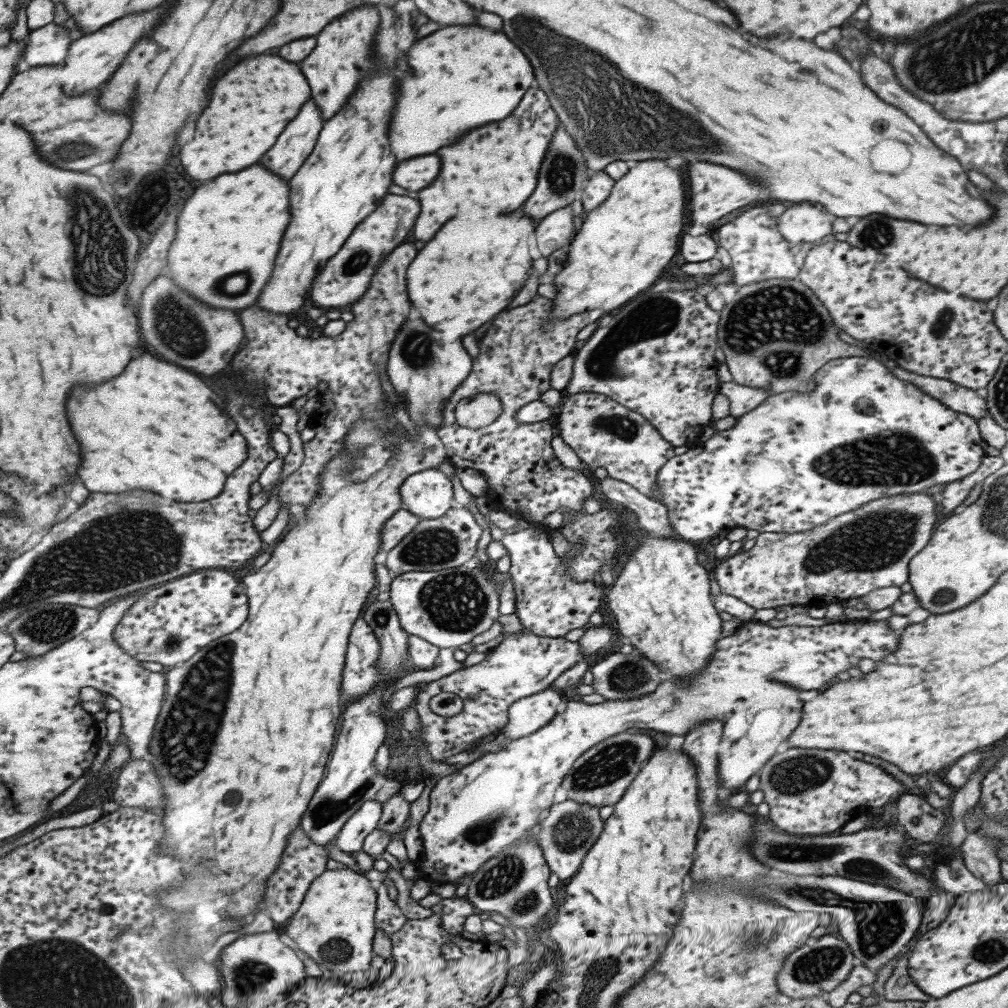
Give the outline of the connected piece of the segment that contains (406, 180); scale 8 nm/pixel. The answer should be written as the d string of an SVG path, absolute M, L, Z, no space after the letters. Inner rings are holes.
M435 154L403 160L393 172L393 184L407 190L421 190L439 174L439 158Z

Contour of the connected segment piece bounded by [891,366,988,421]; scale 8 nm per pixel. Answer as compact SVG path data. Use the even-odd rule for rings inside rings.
M898 366L891 369L891 373L901 380L909 381L909 383L918 386L921 391L941 402L943 406L963 413L965 416L971 416L976 421L988 415L986 400L979 398L974 390L945 379L921 376Z

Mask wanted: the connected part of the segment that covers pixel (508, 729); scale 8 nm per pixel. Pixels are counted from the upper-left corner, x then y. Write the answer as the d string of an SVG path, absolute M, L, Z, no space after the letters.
M549 688L515 700L507 708L507 724L502 728L502 734L506 741L529 736L535 730L539 730L539 728L545 726L555 716L555 706L561 704L561 701L564 699L564 692Z

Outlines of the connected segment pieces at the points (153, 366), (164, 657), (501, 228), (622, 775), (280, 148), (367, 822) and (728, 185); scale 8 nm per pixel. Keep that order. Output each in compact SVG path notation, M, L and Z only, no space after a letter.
M149 354L131 360L125 370L109 382L93 388L75 388L67 400L67 422L71 422L69 426L81 446L83 462L77 474L89 493L149 490L173 502L203 502L221 492L225 478L246 457L246 442L237 432L235 422L227 420L223 400L197 376L173 364L159 362Z
M201 569L139 596L125 610L111 637L139 662L158 662L168 669L191 658L209 641L237 630L245 621L247 608L243 583L224 569Z
M491 216L491 218L477 218L477 220L465 220L465 218L451 218L445 222L433 240L429 240L417 256L411 260L407 267L407 298L413 308L417 308L421 320L431 326L433 330L439 330L451 338L465 336L491 320L495 314L503 311L509 304L509 300L515 296L515 290L521 289L527 280L527 274L533 259L529 256L529 238L534 235L535 224L529 218L523 216Z
M623 731L605 738L597 745L591 746L591 749L572 763L570 770L563 776L559 788L555 789L552 805L559 804L563 800L574 800L577 805L597 809L615 805L655 749L653 739L640 733L629 734Z
M307 100L297 114L297 122L293 118L283 128L271 150L259 158L259 164L273 170L273 174L279 174L279 178L289 180L315 146L323 122L321 112L317 112L313 102Z
M366 800L349 816L335 837L335 846L353 856L362 850L362 842L365 836L376 828L377 821L382 812L382 804L377 800Z
M695 162L687 166L687 198L689 198L689 220L691 224L711 224L725 214L749 204L755 200L759 186L747 180L743 174L737 174L725 166Z

